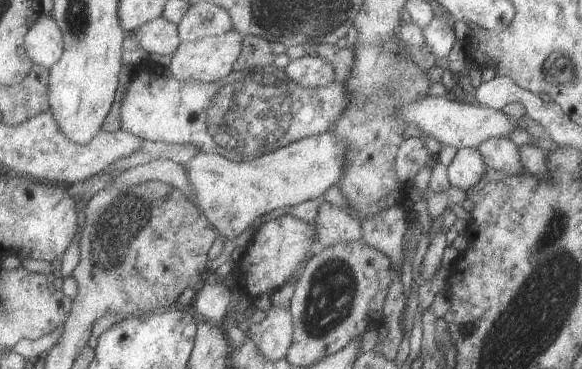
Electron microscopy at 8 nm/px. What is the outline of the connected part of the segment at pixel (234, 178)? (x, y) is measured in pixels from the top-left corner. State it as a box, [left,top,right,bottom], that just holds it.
[185,131,350,240]

